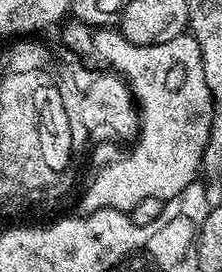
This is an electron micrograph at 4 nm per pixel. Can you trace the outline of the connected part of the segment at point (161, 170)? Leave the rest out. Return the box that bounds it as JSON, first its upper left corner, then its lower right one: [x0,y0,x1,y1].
[79,28,203,214]

